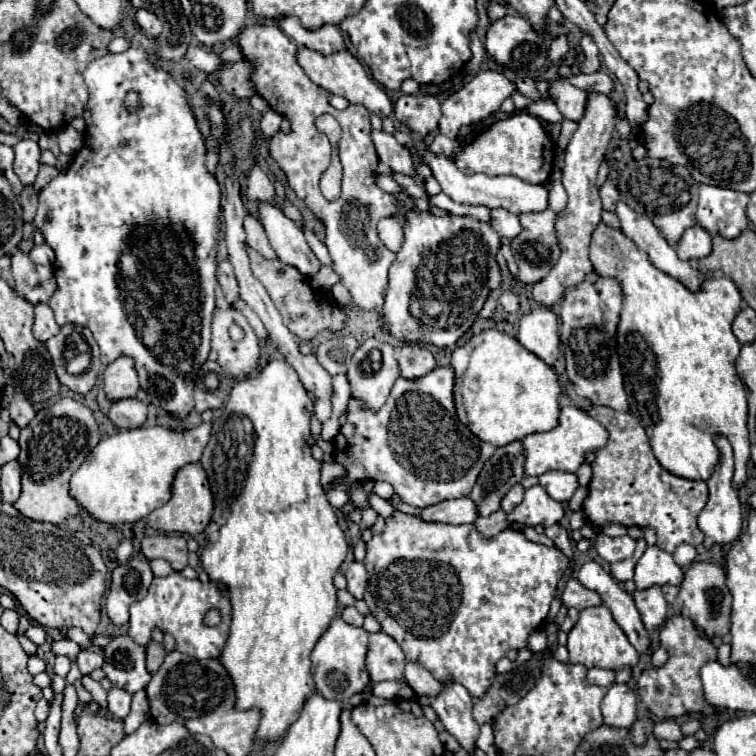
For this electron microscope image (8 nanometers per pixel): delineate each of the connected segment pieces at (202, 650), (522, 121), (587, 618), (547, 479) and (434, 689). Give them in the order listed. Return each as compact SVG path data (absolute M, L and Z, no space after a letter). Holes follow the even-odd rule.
M172 572L170 576L154 578L154 582L148 590L148 596L144 600L132 604L128 634L132 640L146 646L150 642L152 628L160 628L162 632L170 632L174 636L176 646L182 654L188 654L196 660L204 660L204 658L222 656L230 622L232 622L232 606L230 606L226 586L212 582L212 580L210 582L188 580L180 572ZM210 608L216 608L222 612L222 626L208 628L202 624L202 618Z
M516 112L504 120L494 122L488 130L478 134L470 144L466 144L454 156L454 162L466 174L476 174L476 172L484 172L488 176L512 174L532 184L546 184L552 172L554 146L536 116L528 112Z
M606 606L586 608L580 612L576 626L568 632L568 652L572 664L584 664L586 668L608 668L620 670L624 666L636 666L638 654L628 642L622 628L612 618L612 612Z
M550 470L540 476L540 486L558 502L568 502L572 494L578 490L578 478L572 472L560 472L560 470Z
M406 662L406 672L404 672L406 682L412 686L412 690L418 696L432 696L440 692L440 682L420 664L420 662Z

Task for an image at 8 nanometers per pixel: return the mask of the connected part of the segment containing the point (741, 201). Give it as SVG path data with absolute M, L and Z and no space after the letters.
M702 184L696 220L710 234L736 238L742 230L748 228L748 198L750 196L744 192Z

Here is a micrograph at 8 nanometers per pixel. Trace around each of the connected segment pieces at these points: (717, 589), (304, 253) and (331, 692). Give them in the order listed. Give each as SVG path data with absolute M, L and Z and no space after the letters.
M694 562L684 574L684 582L680 584L680 592L672 602L672 606L680 616L686 616L698 626L702 626L708 636L720 636L720 638L726 636L730 630L732 596L728 594L728 588L726 588L724 568L710 562Z
M262 204L260 218L262 218L262 226L268 234L270 246L276 250L278 258L284 264L298 268L298 272L304 274L306 278L312 278L322 268L320 260L308 246L302 228L294 220L286 218L282 214L282 210Z
M334 618L330 628L320 636L312 650L312 678L316 684L316 692L322 694L326 700L338 700L348 704L348 700L362 692L370 684L368 670L364 666L368 650L368 632L362 628L354 628L346 624L342 618Z

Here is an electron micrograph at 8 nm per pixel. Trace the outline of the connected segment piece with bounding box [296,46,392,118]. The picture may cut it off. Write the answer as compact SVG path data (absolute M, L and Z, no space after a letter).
M300 46L296 52L296 58L298 58L298 64L302 66L302 70L308 74L308 78L312 82L316 82L318 86L326 88L328 92L332 92L336 96L344 96L350 100L350 104L360 104L380 118L386 118L392 112L392 102L386 96L386 90L376 80L372 80L372 76L368 76L364 66L348 50L338 50L338 52L324 56L316 50Z

